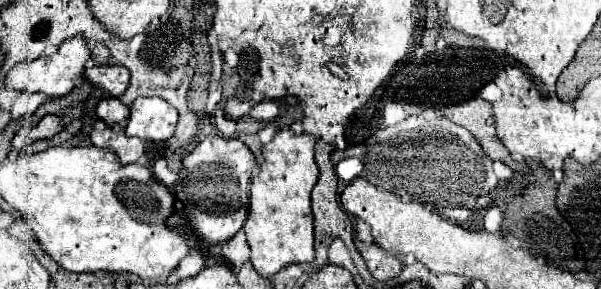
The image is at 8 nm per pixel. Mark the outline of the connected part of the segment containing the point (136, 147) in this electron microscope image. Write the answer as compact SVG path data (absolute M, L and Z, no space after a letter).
M97 120L93 126L93 132L91 132L91 142L97 148L115 152L123 166L137 162L137 158L143 154L143 140L129 138L119 124L109 126L109 124Z

